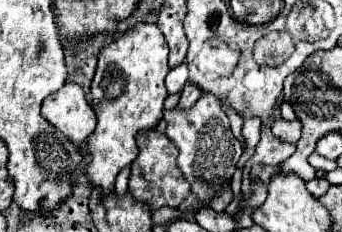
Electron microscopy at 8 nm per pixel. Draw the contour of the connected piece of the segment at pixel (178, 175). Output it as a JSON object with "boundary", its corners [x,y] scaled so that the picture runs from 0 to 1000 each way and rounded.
{"boundary":[[[459,552],[442,560],[412,560],[401,586],[401,629],[406,664],[383,698],[383,767],[377,767],[377,828],[389,836],[395,862],[430,871],[442,905],[459,905],[471,888],[500,888],[523,897],[523,879],[558,836],[553,784],[535,767],[535,741],[518,716],[518,629],[488,595],[488,578],[459,569]]]}

